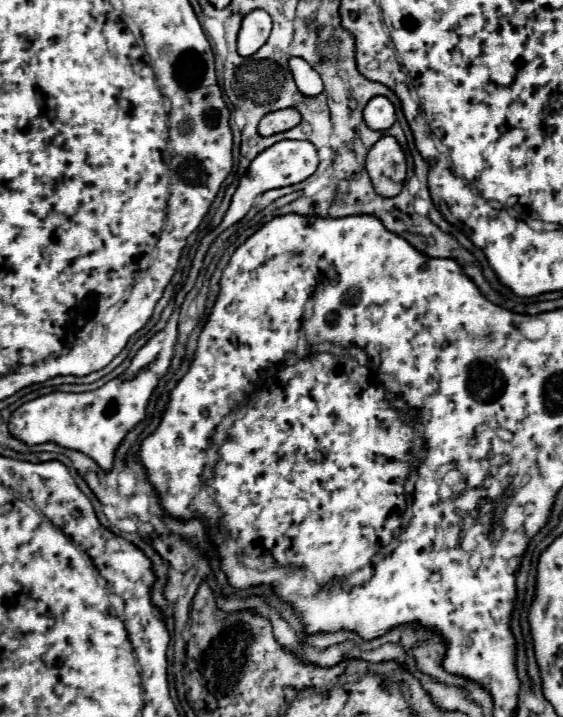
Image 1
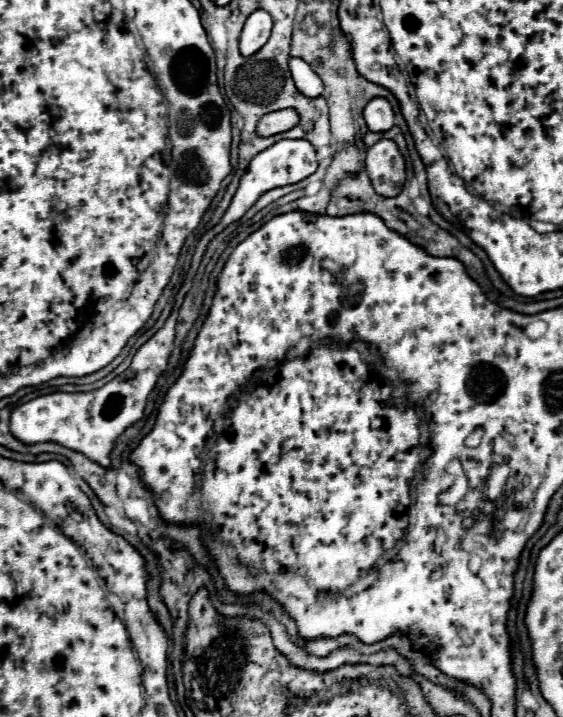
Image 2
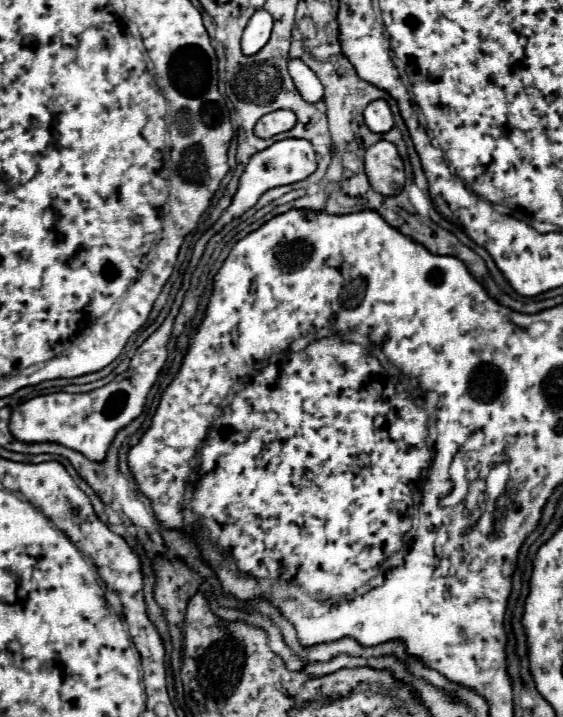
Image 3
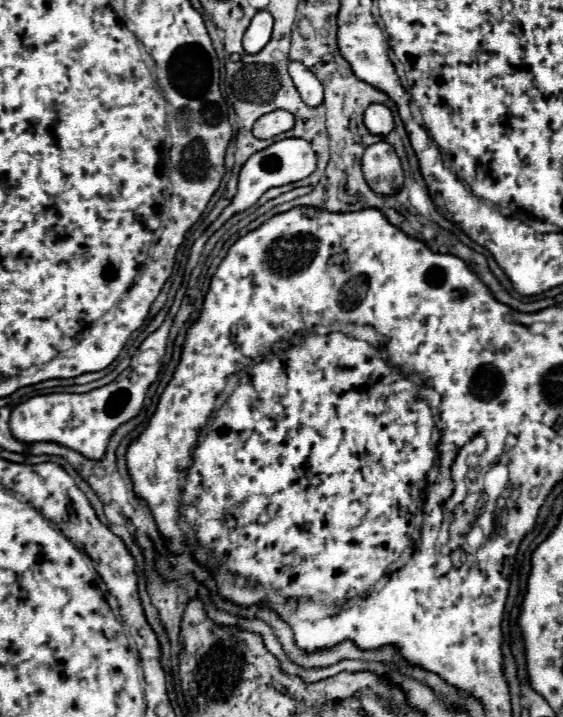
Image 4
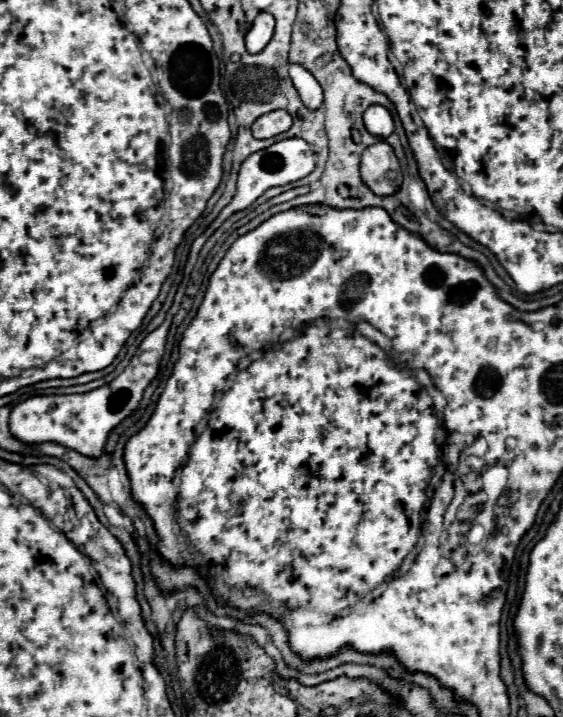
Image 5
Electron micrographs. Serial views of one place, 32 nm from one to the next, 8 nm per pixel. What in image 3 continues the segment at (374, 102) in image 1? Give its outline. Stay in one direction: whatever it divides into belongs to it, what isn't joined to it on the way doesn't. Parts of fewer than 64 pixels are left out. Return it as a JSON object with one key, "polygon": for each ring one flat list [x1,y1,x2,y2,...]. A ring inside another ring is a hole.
{"polygon":[[384,100,370,102,364,110,364,122,366,126,376,134,386,134,394,126,394,118,390,112,390,106]]}

